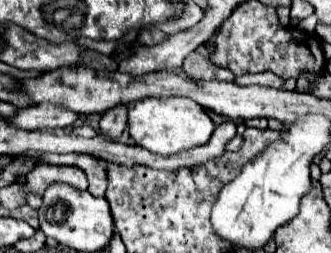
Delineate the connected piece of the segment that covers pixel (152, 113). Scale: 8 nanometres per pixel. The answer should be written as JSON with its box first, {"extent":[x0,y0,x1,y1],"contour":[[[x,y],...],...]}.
{"extent":[129,97,215,155],"contour":[[[145,97],[129,105],[129,135],[135,145],[145,147],[151,153],[173,155],[183,149],[191,149],[209,141],[215,125],[195,101],[185,97]]]}

